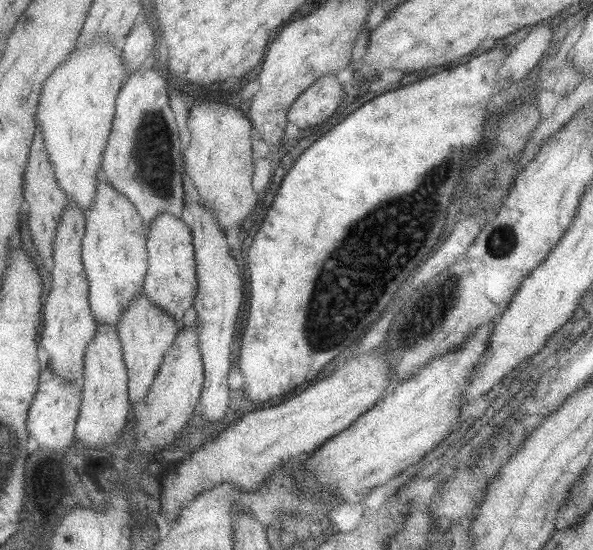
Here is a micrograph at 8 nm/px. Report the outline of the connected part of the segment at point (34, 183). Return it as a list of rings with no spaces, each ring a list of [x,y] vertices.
[[[38,121],[36,138],[34,139],[30,153],[30,163],[25,173],[24,196],[30,205],[29,225],[35,248],[45,264],[54,263],[54,243],[56,242],[57,228],[65,206],[70,201],[66,191],[61,187],[60,181],[57,179],[55,167],[53,167],[51,160],[52,157],[49,155],[44,131]]]

